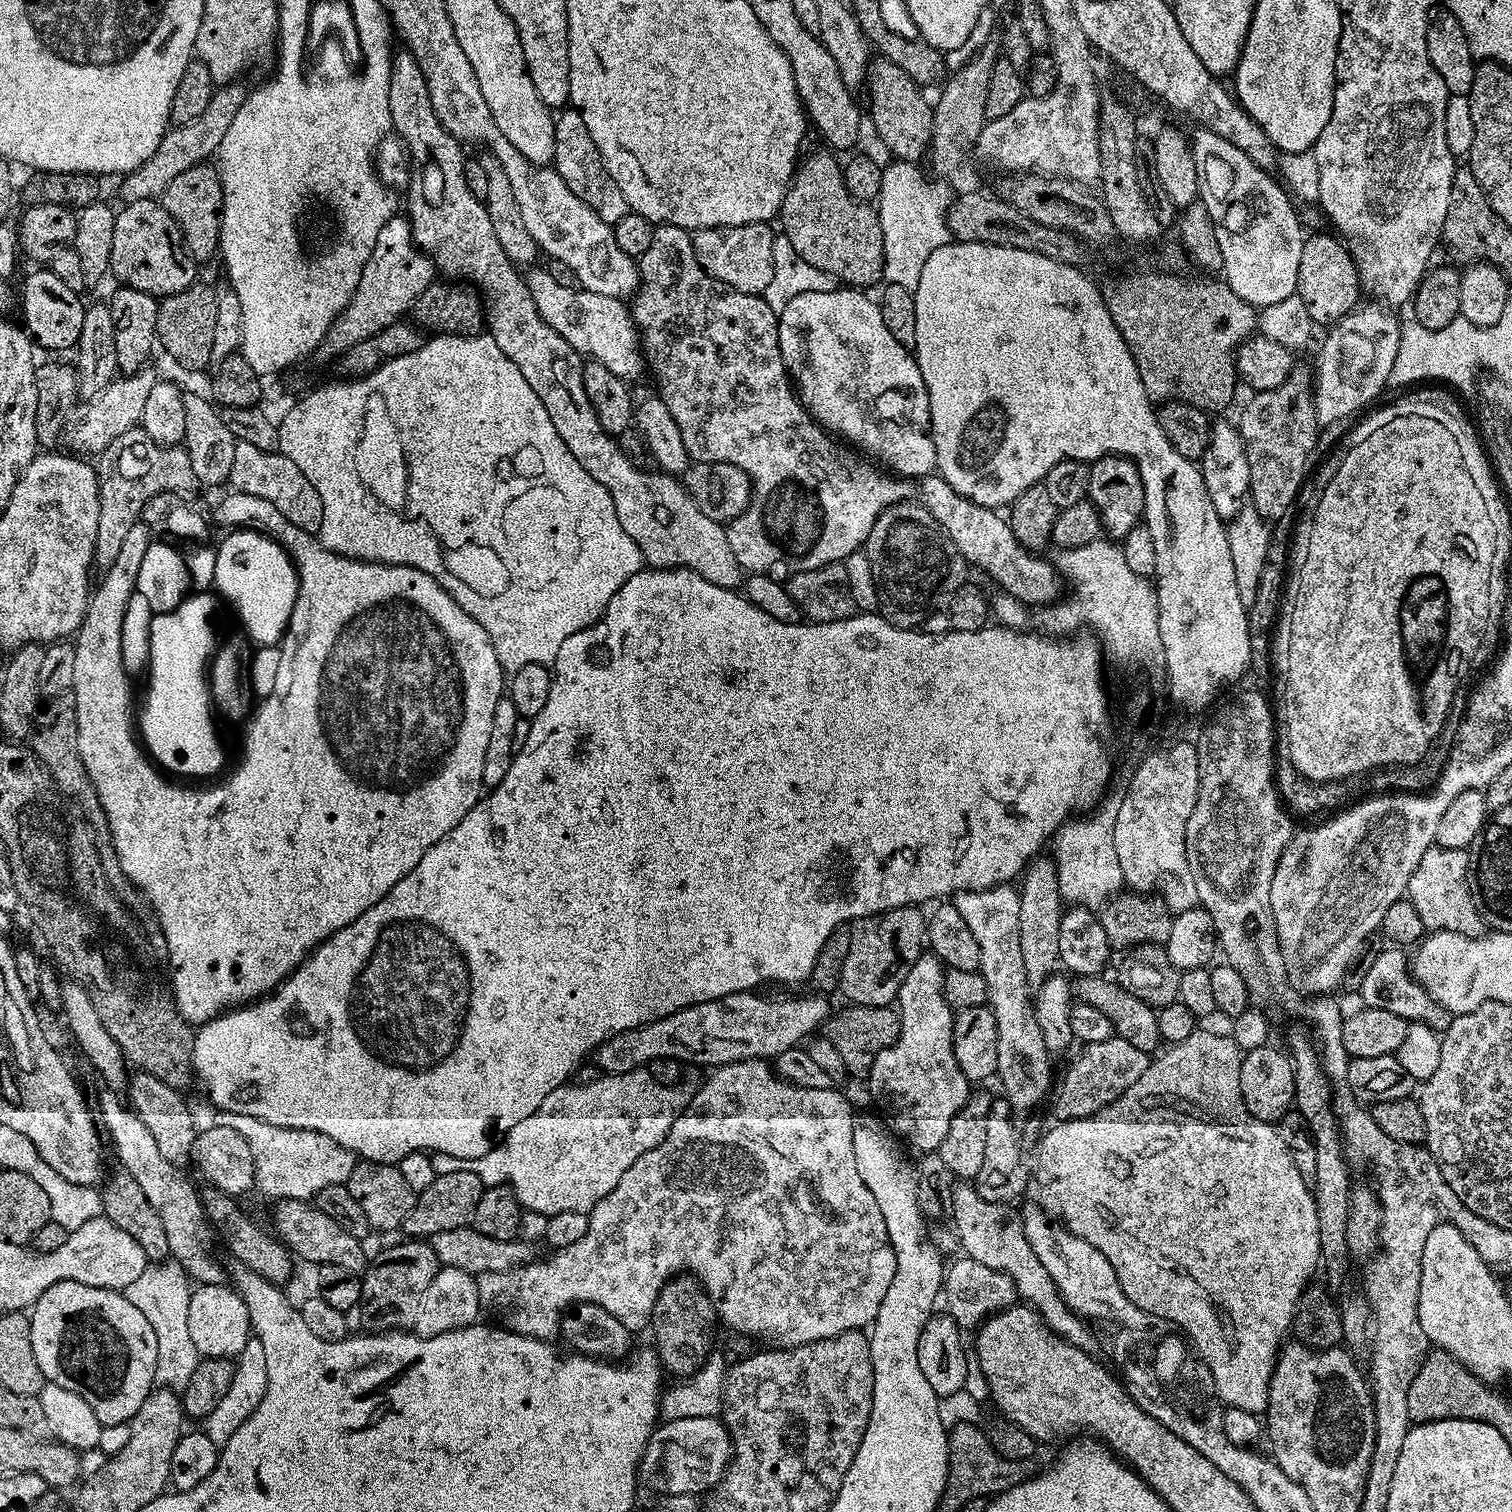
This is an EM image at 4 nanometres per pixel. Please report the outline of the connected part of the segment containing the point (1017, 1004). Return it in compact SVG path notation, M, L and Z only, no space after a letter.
M1011 883L999 884L993 888L987 888L986 890L978 890L977 892L958 892L954 897L954 903L958 914L962 914L962 918L966 922L966 926L970 926L970 930L974 933L974 938L978 941L978 951L982 953L982 958L980 959L980 970L979 972L985 976L986 980L986 990L988 991L987 1007L992 1009L994 1014L994 1022L998 1022L998 1066L996 1067L998 1073L998 1081L1004 1087L1004 1092L1002 1092L1003 1099L1007 1100L1009 1105L1017 1113L1024 1112L1027 1108L1032 1108L1035 1104L1040 1104L1044 1100L1044 1095L1047 1094L1048 1090L1053 1089L1054 1080L1052 1084L1052 1062L1054 1062L1053 1057L1049 1055L1046 1048L1046 1043L1043 1042L1042 1030L1038 1026L1038 1022L1035 1018L1035 1007L1034 1007L1034 996L1030 991L1028 986L1028 979L1026 978L1026 965L1022 962L1022 945L1018 942L1018 906L1020 905L1020 894L1019 891Z

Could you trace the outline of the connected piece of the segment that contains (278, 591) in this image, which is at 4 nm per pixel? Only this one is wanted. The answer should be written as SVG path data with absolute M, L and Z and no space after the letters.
M234 530L230 532L230 535L223 538L222 542L215 547L215 589L219 589L219 595L223 596L231 602L234 606L245 630L245 635L253 642L260 644L274 644L276 645L283 639L284 633L287 631L289 618L292 616L294 602L296 601L297 590L299 588L299 577L296 574L295 564L292 562L291 557L287 552L271 537L265 536L263 533L253 532L251 530Z

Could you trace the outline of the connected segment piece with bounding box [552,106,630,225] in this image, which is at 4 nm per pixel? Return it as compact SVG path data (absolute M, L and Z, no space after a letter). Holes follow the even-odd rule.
M568 106L555 117L554 126L554 158L552 164L556 173L602 218L602 222L613 225L630 211L626 198L622 198L622 190L618 190L618 182L610 178L610 170L602 162L602 154L598 154L598 146L594 146L594 138L590 138L590 130L586 130L586 122L582 122L582 114ZM561 115L561 116L560 116Z

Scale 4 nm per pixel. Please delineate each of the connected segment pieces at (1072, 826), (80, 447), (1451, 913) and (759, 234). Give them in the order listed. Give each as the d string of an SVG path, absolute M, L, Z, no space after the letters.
M1116 798L1107 800L1105 799L1102 806L1097 807L1091 814L1071 819L1058 833L1054 859L1060 899L1065 905L1096 910L1107 904L1125 887L1122 866L1118 866L1118 854L1114 854L1112 833L1120 802Z
M145 366L137 372L117 375L110 386L106 386L106 390L99 392L95 398L77 403L64 420L63 443L68 443L72 447L69 449L76 454L99 454L110 447L114 438L137 427L142 418L142 410L146 410L146 397L158 379L157 373L152 373L150 369L151 367Z
M1434 846L1426 850L1426 854L1422 854L1422 862L1418 862L1418 870L1414 870L1410 878L1406 896L1414 910L1418 910L1428 932L1481 935L1482 921L1468 889L1468 854L1465 849Z
M767 223L743 224L733 228L698 228L692 232L694 254L706 274L742 290L742 294L761 295L774 278L774 232Z

